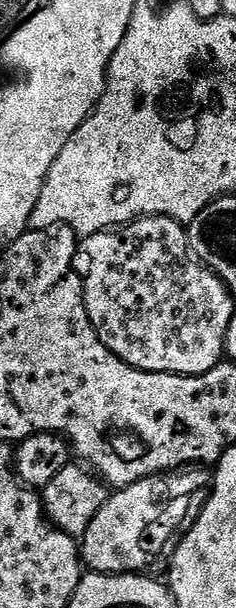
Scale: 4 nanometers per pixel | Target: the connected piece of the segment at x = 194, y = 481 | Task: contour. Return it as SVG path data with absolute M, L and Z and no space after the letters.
M196 466L191 470L151 476L109 495L106 506L102 506L98 514L94 514L82 538L83 563L92 564L91 571L96 574L140 574L148 570L148 567L158 567L159 558L144 552L144 539L147 538L148 531L163 518L164 511L171 504L176 504L195 492L203 493L209 484L209 469Z

